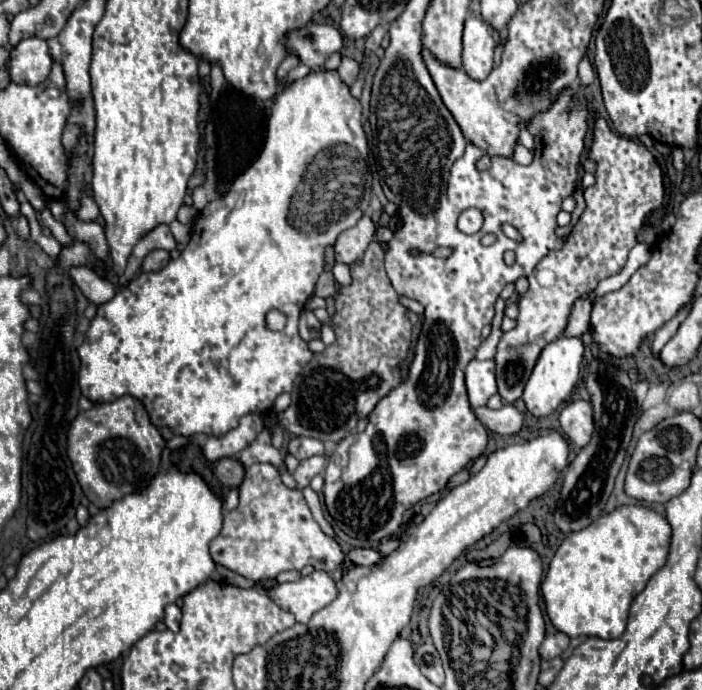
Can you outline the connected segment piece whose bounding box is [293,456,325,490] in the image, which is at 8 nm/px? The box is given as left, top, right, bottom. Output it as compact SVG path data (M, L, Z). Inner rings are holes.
M311 456L311 458L303 460L303 462L299 462L299 466L297 466L295 474L293 474L293 478L297 482L297 488L301 490L301 488L309 486L311 478L315 474L321 474L323 470L325 470L325 456Z

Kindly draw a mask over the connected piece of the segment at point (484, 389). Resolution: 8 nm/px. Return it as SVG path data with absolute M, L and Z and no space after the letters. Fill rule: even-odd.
M473 358L465 370L465 384L467 384L471 408L485 406L487 400L497 392L493 360L481 362L481 360Z

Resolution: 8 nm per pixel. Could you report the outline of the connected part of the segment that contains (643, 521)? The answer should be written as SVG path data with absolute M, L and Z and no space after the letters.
M621 506L611 514L599 516L587 528L567 534L567 538L557 548L545 574L545 580L541 584L541 594L551 624L569 638L577 636L595 636L601 640L619 638L625 632L629 606L633 598L645 588L653 572L657 572L661 564L665 564L667 554L669 554L669 524L665 516L641 506Z

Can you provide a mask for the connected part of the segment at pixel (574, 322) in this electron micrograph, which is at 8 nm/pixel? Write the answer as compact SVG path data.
M589 298L577 300L573 304L573 312L569 316L565 336L583 336L591 328L591 310L593 310L593 300Z

